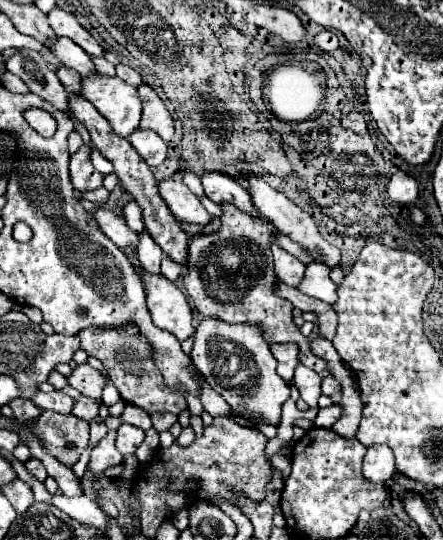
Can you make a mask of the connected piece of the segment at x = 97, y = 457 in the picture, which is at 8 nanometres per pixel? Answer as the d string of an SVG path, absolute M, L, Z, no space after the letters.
M109 430L107 436L93 448L91 462L89 462L89 472L103 474L109 466L115 466L115 464L123 462L123 456L115 448L115 438L117 438L117 430Z

